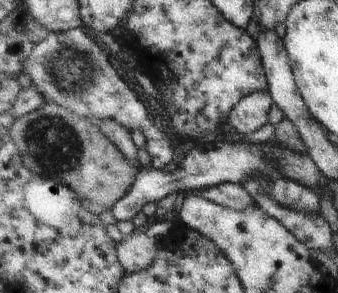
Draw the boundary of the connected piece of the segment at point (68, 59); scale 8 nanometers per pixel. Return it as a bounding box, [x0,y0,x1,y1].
[24,28,174,171]

